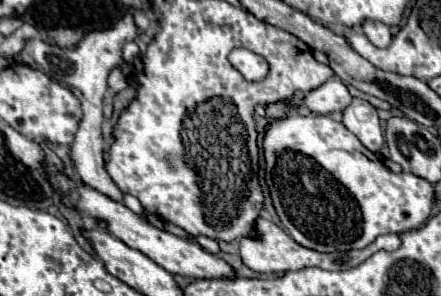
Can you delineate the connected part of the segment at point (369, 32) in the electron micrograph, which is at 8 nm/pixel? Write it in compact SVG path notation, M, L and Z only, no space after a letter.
M363 21L361 29L367 35L367 39L377 47L387 47L391 43L391 31L381 21Z

